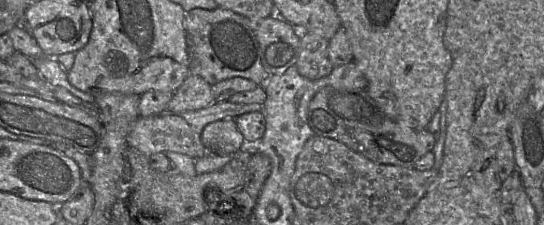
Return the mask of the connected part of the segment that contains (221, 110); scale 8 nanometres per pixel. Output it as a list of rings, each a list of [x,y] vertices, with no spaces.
[[[225,101],[214,102],[206,108],[196,111],[172,113],[166,110],[158,115],[139,117],[130,127],[126,144],[138,149],[147,157],[154,153],[176,152],[198,159],[207,153],[201,140],[201,134],[206,125],[223,119],[235,119],[240,115],[251,112],[263,113],[263,104],[235,104]]]

